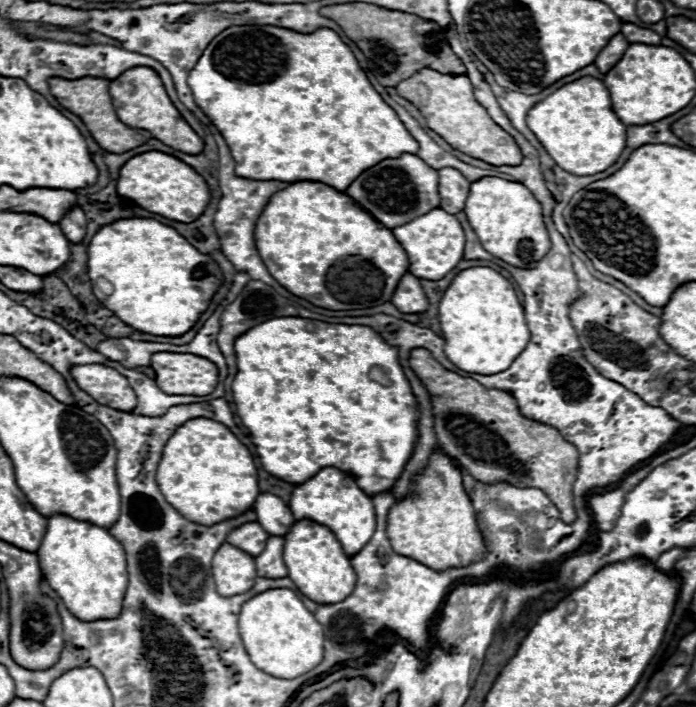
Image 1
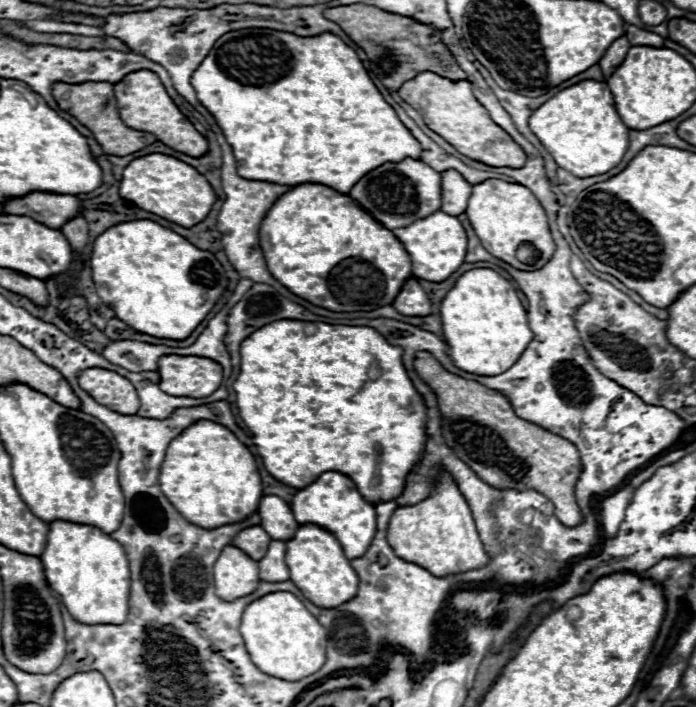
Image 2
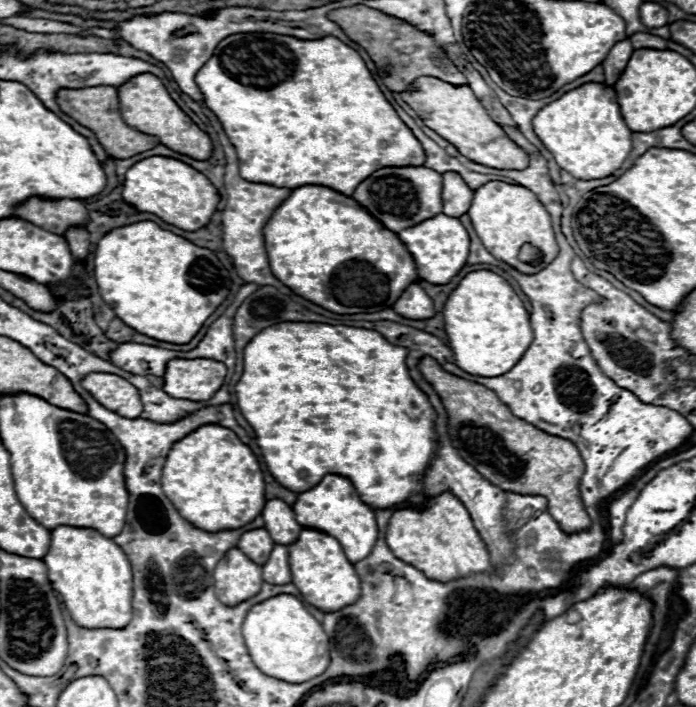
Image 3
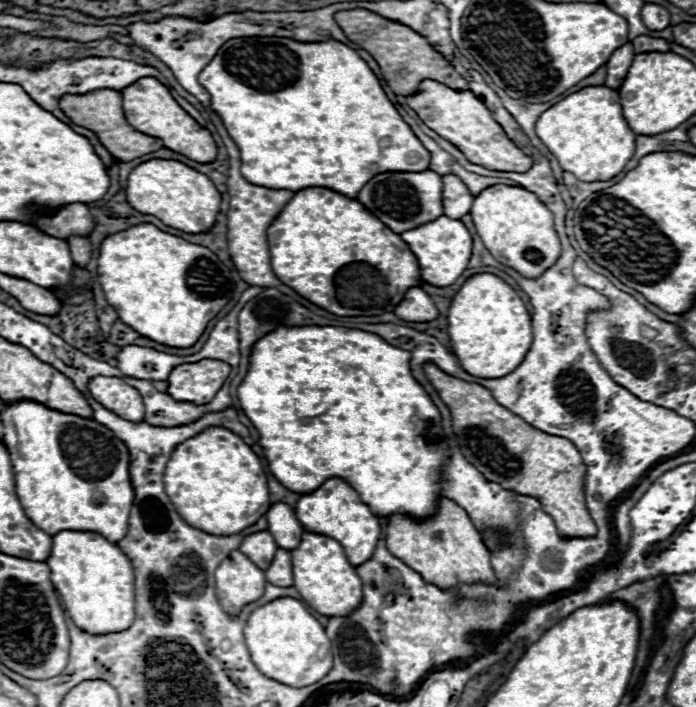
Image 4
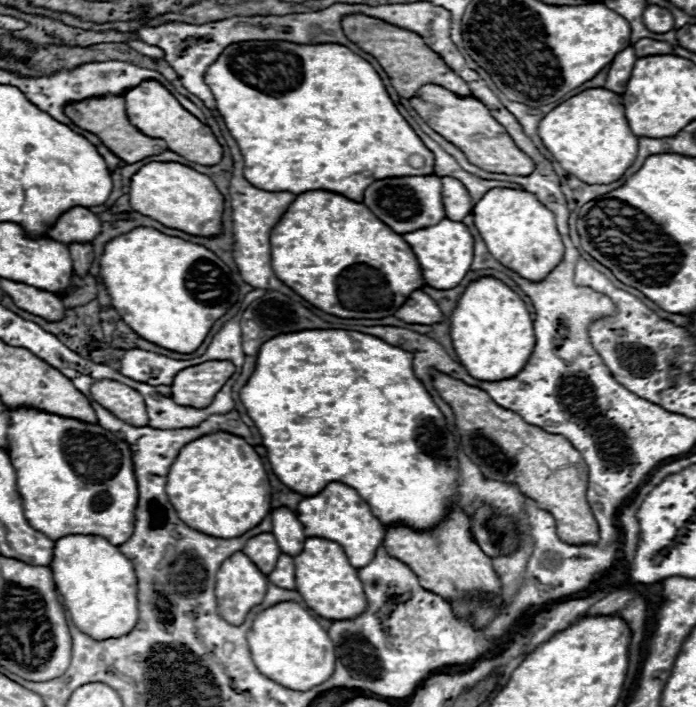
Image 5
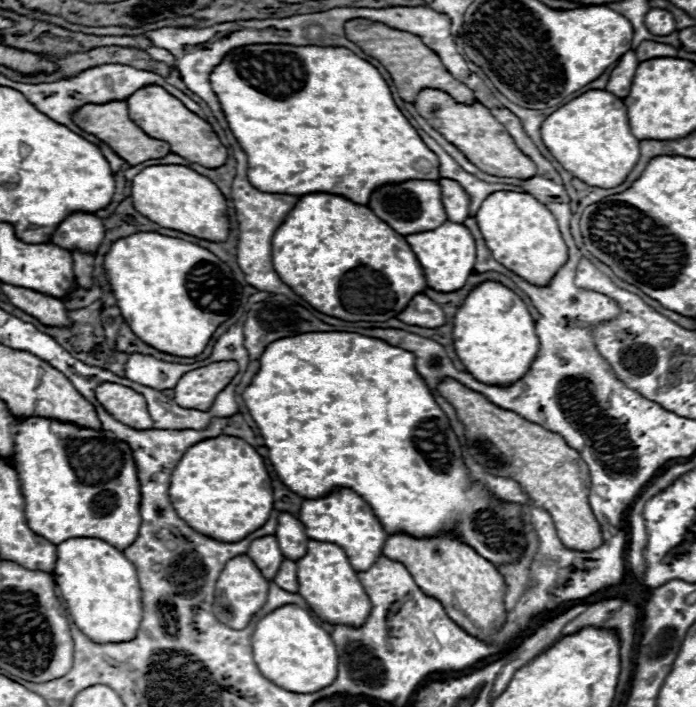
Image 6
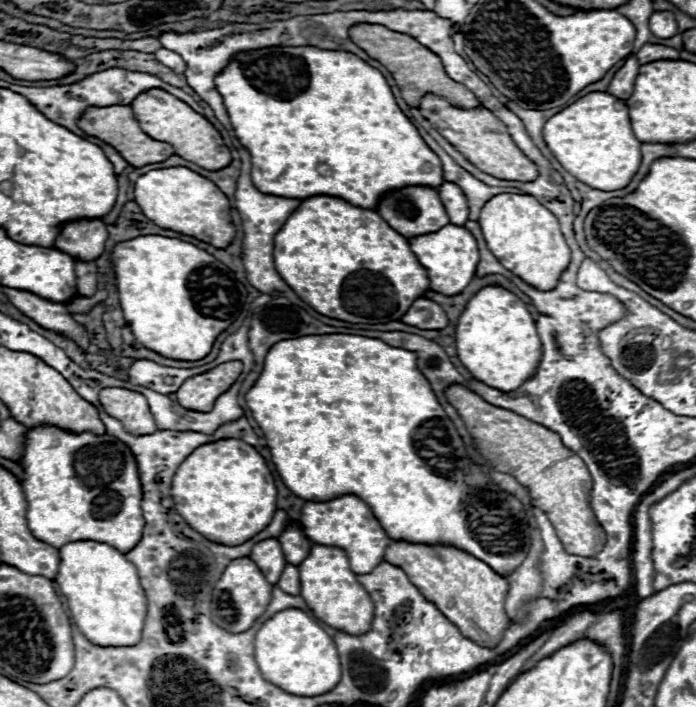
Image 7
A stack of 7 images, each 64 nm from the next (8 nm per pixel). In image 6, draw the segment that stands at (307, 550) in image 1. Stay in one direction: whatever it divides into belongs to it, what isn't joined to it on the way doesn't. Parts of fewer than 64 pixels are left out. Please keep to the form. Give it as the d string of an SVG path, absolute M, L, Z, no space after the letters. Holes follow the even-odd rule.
M310 540L306 556L300 558L296 566L298 566L298 584L300 584L298 594L308 602L308 606L320 620L334 626L344 624L344 626L354 626L354 628L364 624L364 620L370 616L372 604L356 572L352 570L348 556L344 554L340 546Z

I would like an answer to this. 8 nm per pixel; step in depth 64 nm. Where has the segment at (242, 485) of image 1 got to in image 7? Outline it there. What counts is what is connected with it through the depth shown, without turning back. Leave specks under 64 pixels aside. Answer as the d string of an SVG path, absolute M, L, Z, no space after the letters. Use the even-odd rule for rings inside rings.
M218 440L196 448L176 470L172 500L178 514L212 542L238 546L262 532L276 512L276 484L266 460L242 440Z

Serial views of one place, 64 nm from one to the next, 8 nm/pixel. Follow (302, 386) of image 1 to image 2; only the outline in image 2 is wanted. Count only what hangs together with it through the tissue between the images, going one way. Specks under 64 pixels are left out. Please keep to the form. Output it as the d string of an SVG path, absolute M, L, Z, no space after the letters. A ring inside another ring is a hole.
M282 320L282 322L272 322L270 326L262 326L254 334L250 334L250 338L246 338L240 346L240 376L234 382L234 392L236 392L236 406L240 412L240 418L254 434L254 444L258 446L258 454L262 456L264 468L278 482L292 486L296 490L306 488L320 474L334 470L354 480L358 492L368 502L386 502L386 500L398 498L404 492L408 472L422 460L422 454L426 452L424 446L426 446L426 410L428 410L424 404L424 398L418 394L412 380L408 378L408 372L402 364L402 352L404 350L400 346L388 344L380 332L366 326L332 326L324 322L306 324L302 320Z

